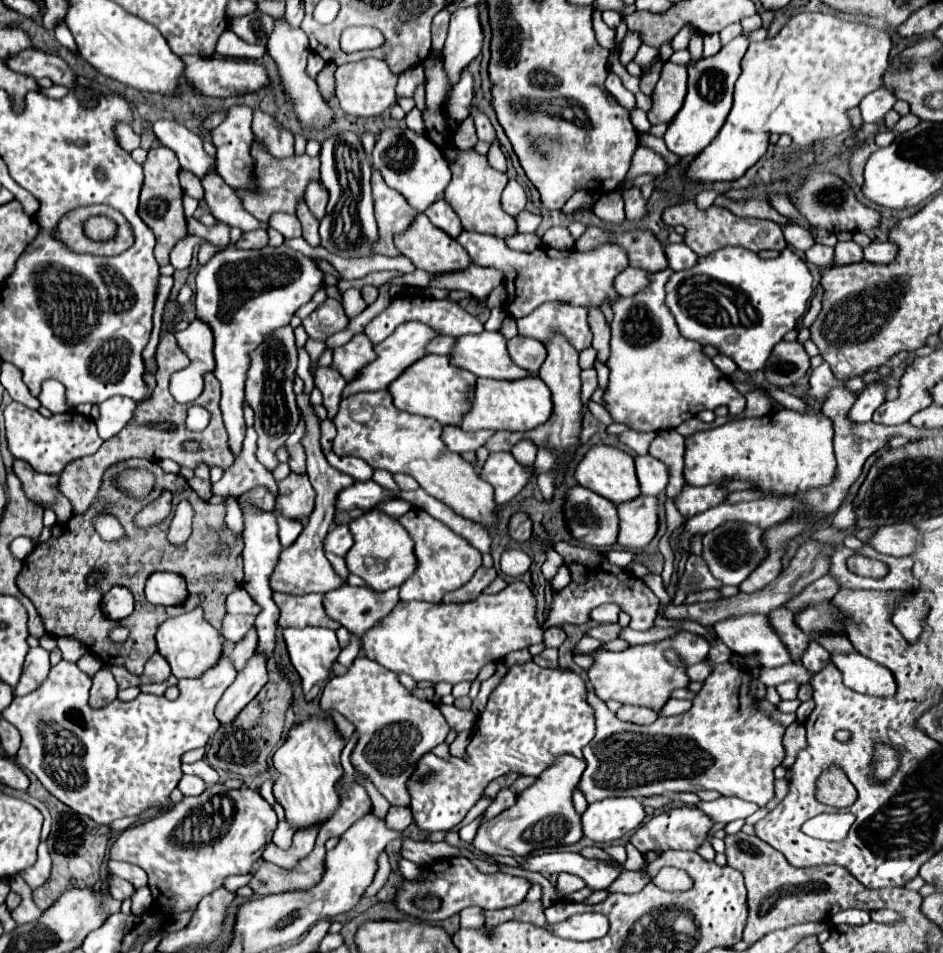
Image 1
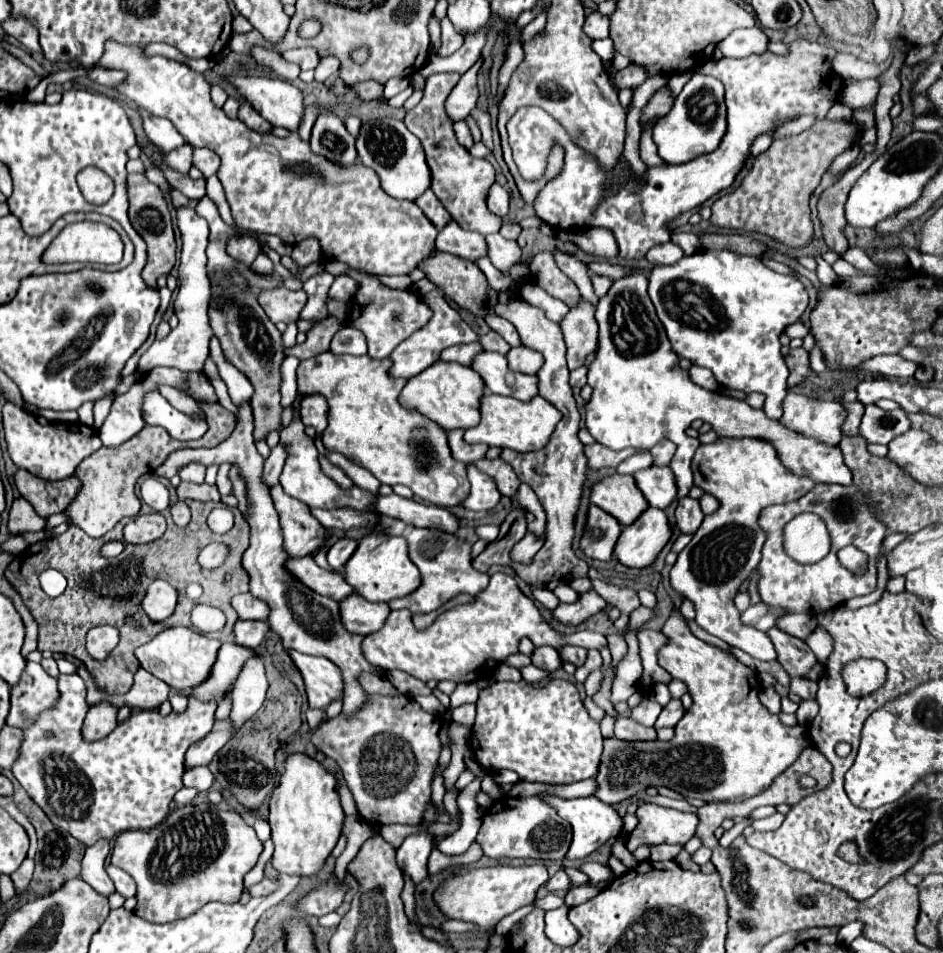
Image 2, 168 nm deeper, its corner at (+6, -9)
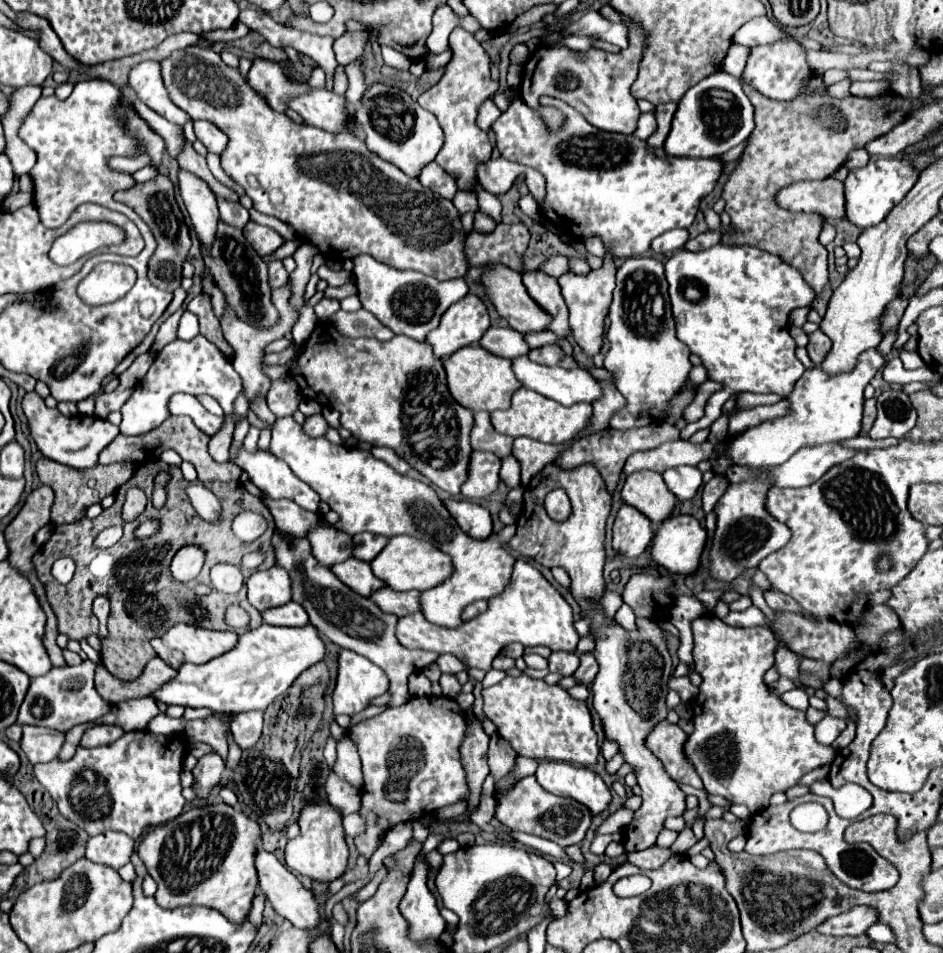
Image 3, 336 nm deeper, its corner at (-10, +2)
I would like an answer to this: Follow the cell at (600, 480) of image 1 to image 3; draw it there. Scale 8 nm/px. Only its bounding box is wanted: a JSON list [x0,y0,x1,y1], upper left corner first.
[622,470,676,524]

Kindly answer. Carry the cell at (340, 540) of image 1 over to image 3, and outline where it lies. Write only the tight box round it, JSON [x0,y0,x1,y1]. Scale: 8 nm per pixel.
[352,532,388,562]

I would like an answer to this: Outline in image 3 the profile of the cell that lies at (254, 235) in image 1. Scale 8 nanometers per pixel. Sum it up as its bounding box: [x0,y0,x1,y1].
[244,220,284,256]

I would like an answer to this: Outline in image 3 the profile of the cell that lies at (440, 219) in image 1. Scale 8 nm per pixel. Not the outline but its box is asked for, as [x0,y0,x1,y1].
[418,162,458,198]

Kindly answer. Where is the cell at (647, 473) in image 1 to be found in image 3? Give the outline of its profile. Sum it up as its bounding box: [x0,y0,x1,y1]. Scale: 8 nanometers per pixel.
[662,466,702,502]

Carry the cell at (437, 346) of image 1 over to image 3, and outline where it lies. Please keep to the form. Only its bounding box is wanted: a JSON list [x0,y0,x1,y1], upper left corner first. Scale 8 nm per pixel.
[480,328,530,360]

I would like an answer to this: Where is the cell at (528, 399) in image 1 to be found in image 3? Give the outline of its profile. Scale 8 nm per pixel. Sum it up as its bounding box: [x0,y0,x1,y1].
[492,388,592,444]

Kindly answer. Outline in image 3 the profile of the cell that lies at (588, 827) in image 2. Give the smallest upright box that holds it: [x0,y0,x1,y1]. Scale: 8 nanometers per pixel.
[536,760,610,814]

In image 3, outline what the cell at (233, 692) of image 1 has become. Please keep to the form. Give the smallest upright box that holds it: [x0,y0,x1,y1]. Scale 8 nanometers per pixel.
[192,754,224,800]

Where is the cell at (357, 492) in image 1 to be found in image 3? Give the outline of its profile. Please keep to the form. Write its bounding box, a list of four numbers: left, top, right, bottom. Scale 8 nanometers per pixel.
[444,500,494,540]

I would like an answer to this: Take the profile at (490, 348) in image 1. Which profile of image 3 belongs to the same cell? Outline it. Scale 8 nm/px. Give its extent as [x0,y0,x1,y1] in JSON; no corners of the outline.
[512,356,602,406]

